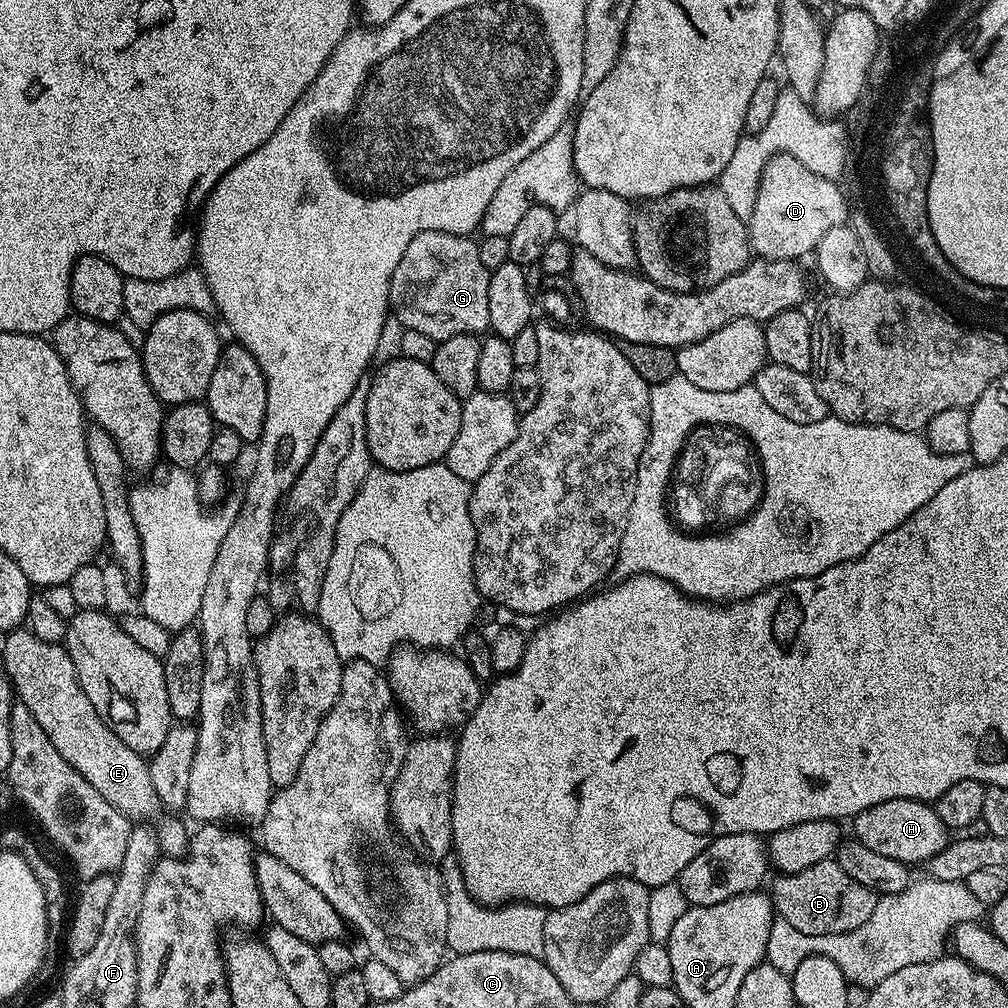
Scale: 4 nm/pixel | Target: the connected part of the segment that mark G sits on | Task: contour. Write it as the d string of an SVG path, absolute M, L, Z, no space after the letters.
M423 232L406 246L402 262L392 275L388 295L391 315L404 328L439 342L454 334L484 334L489 331L490 298L488 277L490 269L480 257L475 239L455 236L449 232Z

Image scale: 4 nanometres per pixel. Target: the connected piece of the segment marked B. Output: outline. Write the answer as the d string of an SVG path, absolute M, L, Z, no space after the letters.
M829 858L806 870L777 875L770 899L779 919L808 936L831 936L833 932L852 932L870 918L874 893L871 888L854 882Z

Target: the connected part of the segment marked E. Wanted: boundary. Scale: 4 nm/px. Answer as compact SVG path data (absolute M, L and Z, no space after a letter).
M27 627L15 628L4 640L2 667L8 671L19 703L25 704L38 718L38 726L46 730L46 738L54 742L54 750L66 758L66 762L79 765L86 782L133 822L148 822L162 808L158 794L151 782L149 761L139 752L130 750L103 716L94 710L86 690L82 690L78 670L64 648L63 643L42 642L42 638L29 632Z

